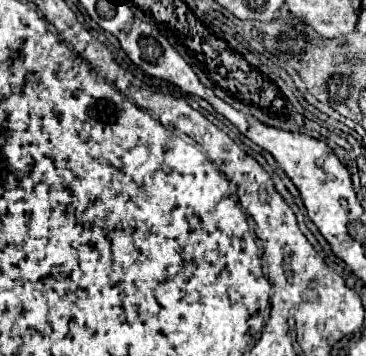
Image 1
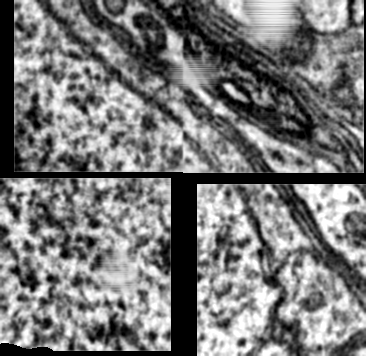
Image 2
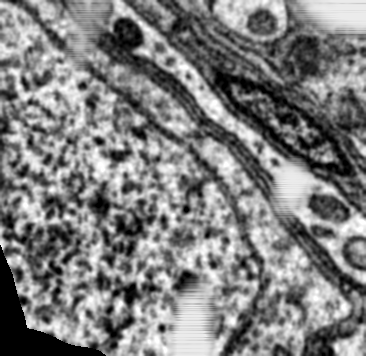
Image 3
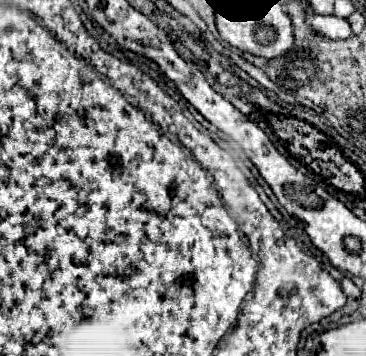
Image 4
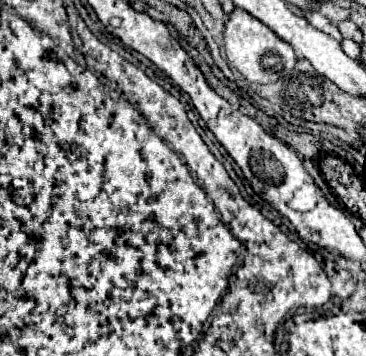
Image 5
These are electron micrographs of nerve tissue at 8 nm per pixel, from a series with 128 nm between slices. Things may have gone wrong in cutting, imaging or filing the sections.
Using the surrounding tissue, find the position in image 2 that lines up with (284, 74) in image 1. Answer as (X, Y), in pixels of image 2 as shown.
(282, 69)

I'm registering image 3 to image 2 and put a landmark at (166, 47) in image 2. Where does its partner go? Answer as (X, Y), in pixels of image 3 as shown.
(153, 53)

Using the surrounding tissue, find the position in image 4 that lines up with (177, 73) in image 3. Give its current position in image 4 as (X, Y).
(177, 73)

